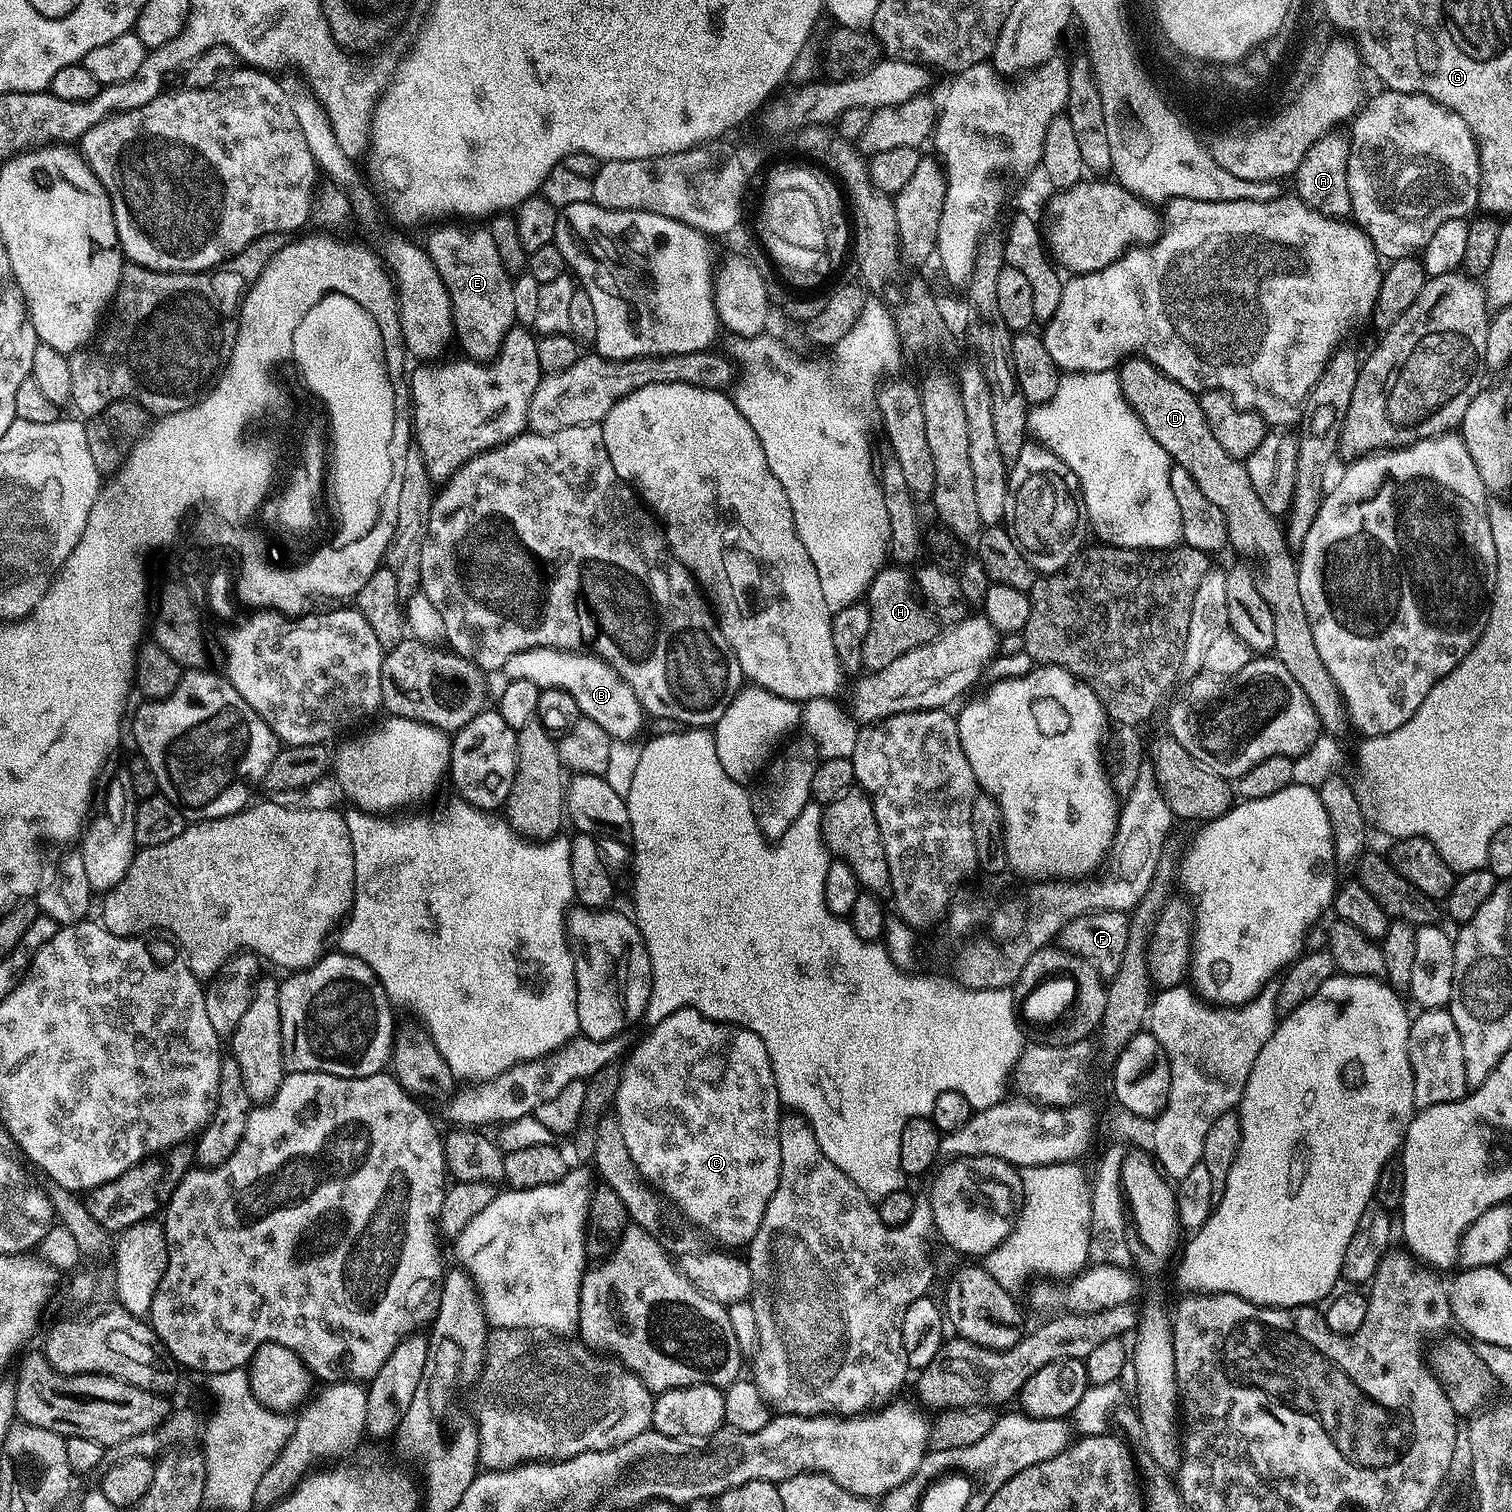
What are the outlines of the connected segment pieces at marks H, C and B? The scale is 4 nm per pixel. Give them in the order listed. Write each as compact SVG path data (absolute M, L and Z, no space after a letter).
M904 566L881 568L866 593L870 630L862 645L865 669L877 672L882 670L882 666L890 666L894 658L902 658L902 654L930 642L933 636L940 636L966 615L966 601L959 579L936 576L928 581L920 576L911 576L908 571Z
M683 1008L670 1014L670 1018L651 1025L650 1031L652 1033L636 1049L632 1048L627 1053L628 1061L623 1061L620 1082L614 1088L616 1092L614 1115L622 1126L622 1138L626 1138L626 1147L629 1148L630 1154L635 1156L636 1165L642 1175L653 1182L664 1180L664 1184L662 1183L664 1195L674 1201L692 1219L697 1228L703 1230L709 1237L714 1236L726 1244L747 1245L748 1241L754 1238L754 1234L758 1234L762 1214L766 1214L766 1206L780 1181L782 1162L780 1149L782 1105L766 1046L758 1034L745 1028L738 1028L734 1024L717 1024L693 1008Z
M531 648L514 654L504 663L504 669L512 680L534 682L540 689L566 690L574 702L578 702L581 717L598 722L602 730L616 742L632 742L646 721L644 708L638 702L634 690L598 654L588 650L567 648Z

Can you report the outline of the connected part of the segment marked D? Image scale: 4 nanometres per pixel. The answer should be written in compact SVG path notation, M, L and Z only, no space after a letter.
M1125 359L1119 365L1118 375L1122 394L1146 430L1150 430L1154 442L1158 442L1173 465L1186 470L1186 474L1198 482L1198 490L1202 490L1202 494L1222 510L1228 527L1228 544L1260 563L1260 593L1274 614L1275 659L1280 660L1286 670L1296 668L1296 676L1330 676L1330 670L1326 670L1326 662L1322 662L1318 646L1314 644L1314 634L1299 593L1297 559L1288 546L1290 542L1281 521L1266 510L1254 486L1250 486L1247 463L1226 454L1218 438L1214 438L1206 414L1202 414L1197 393L1174 382L1151 360Z

